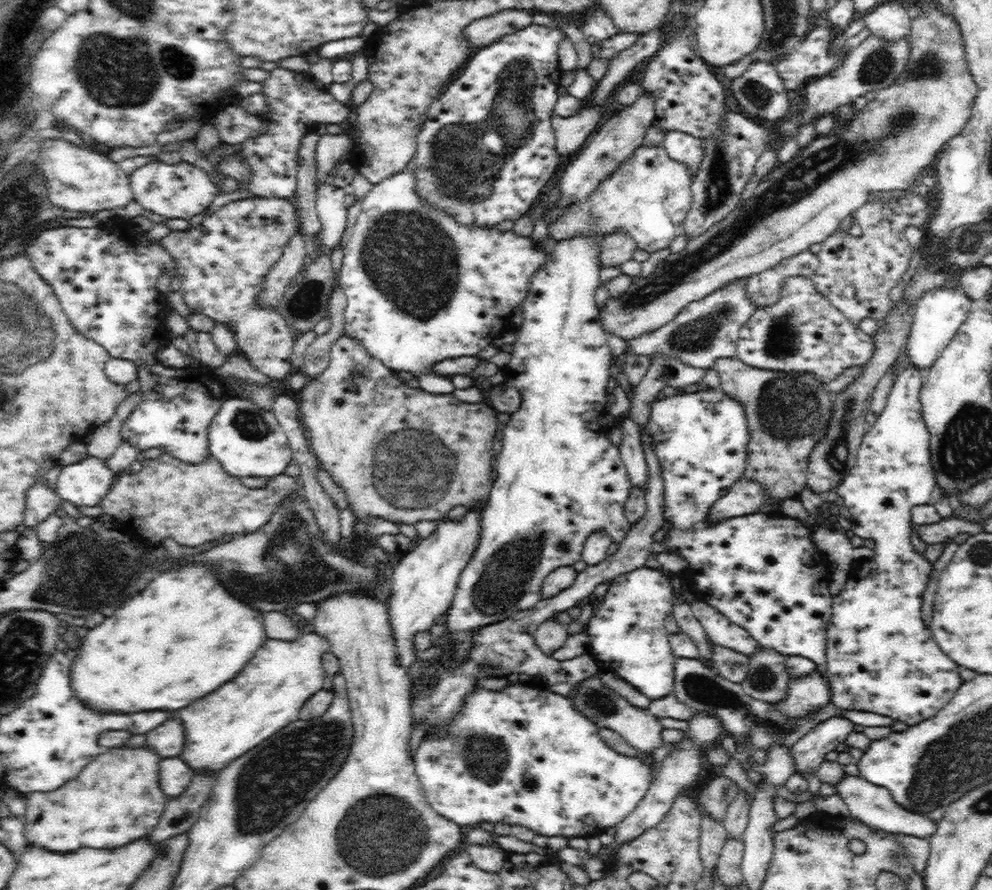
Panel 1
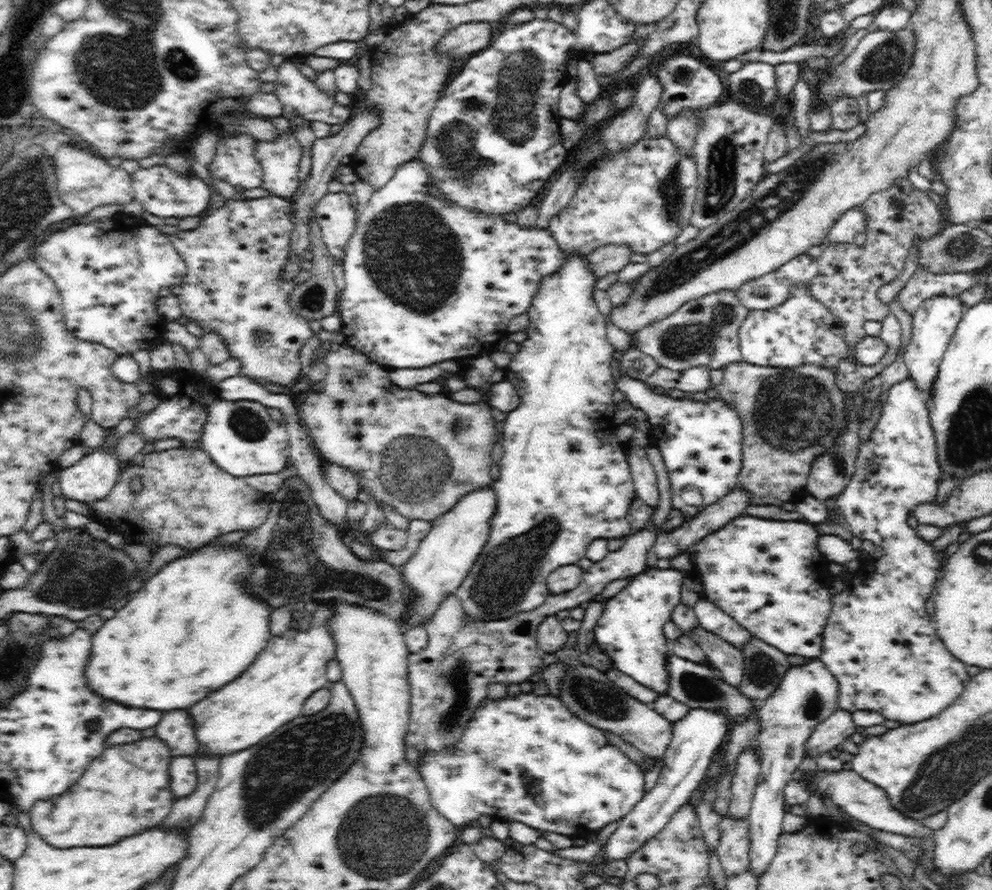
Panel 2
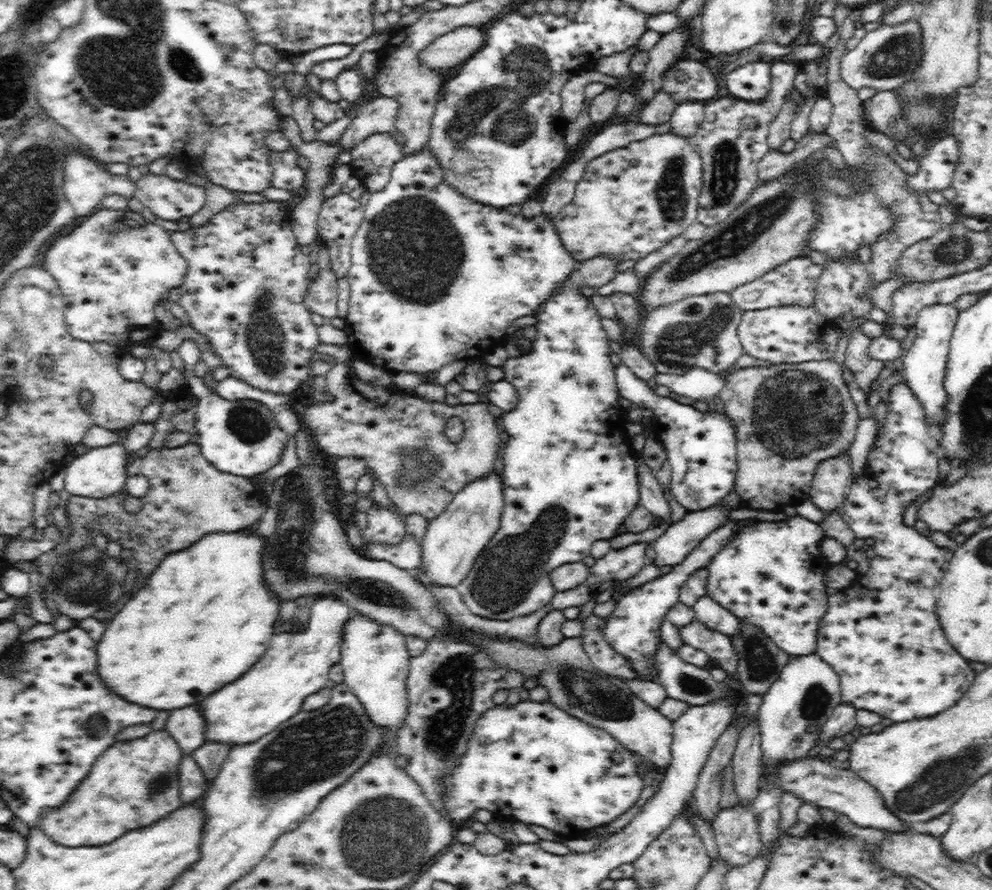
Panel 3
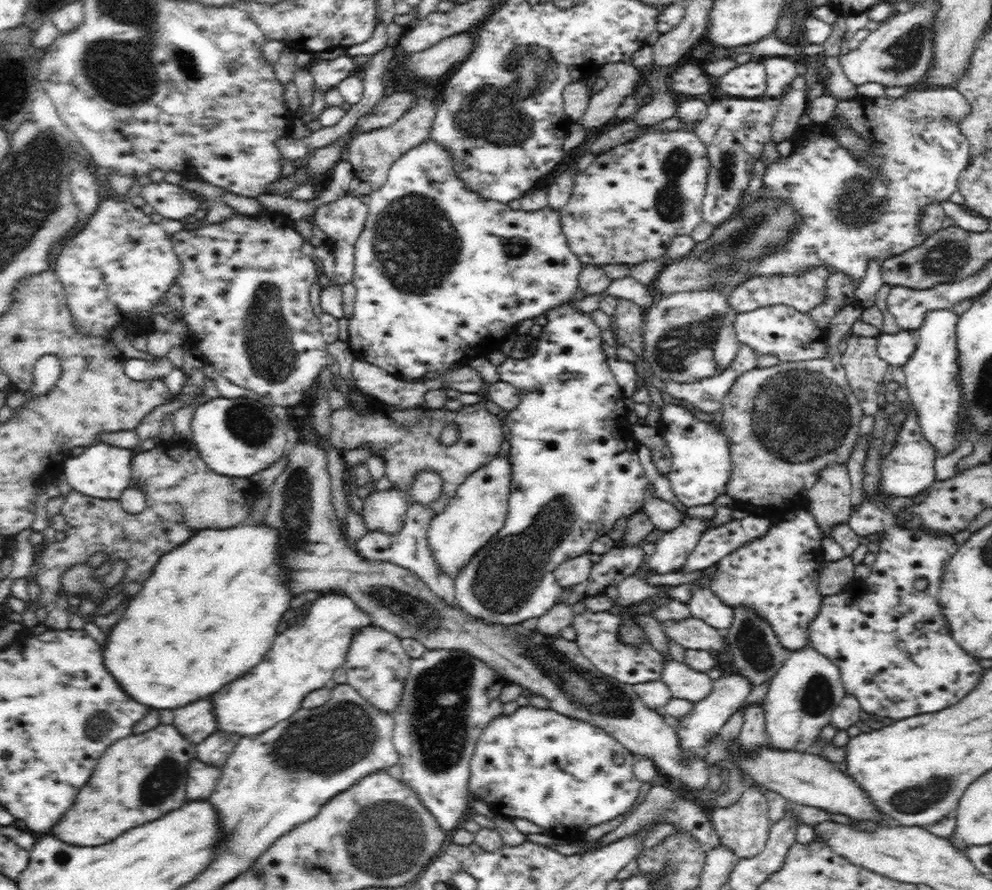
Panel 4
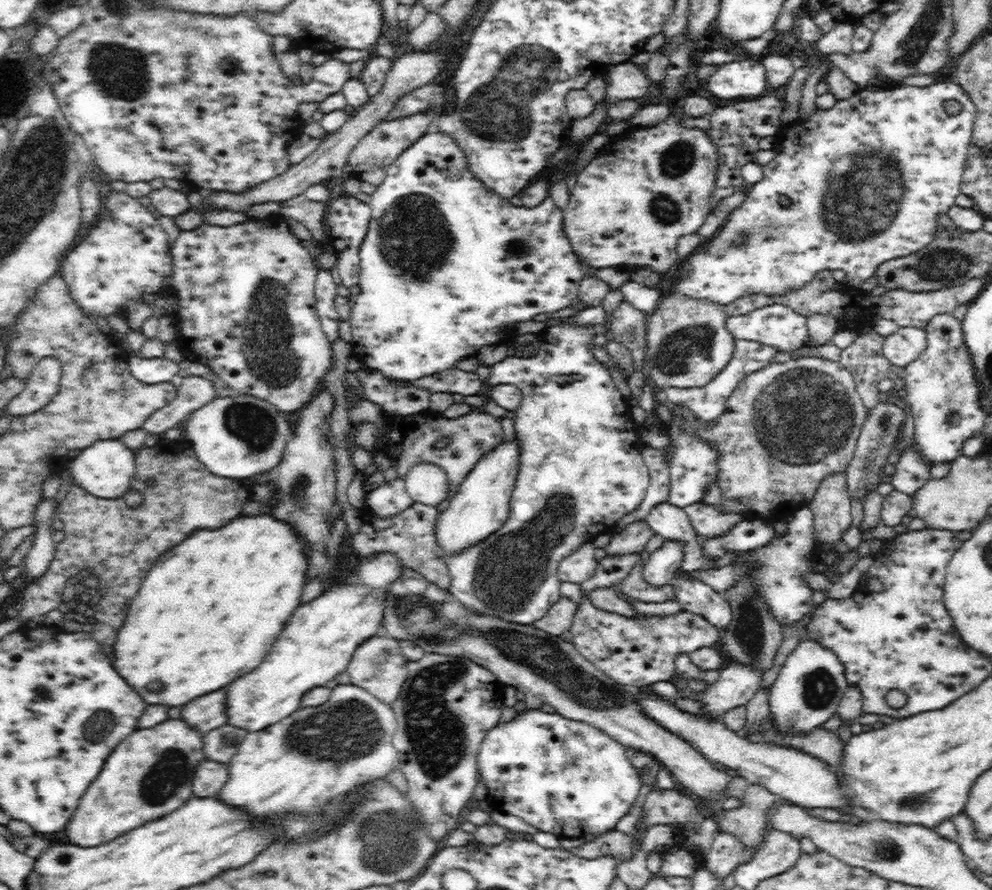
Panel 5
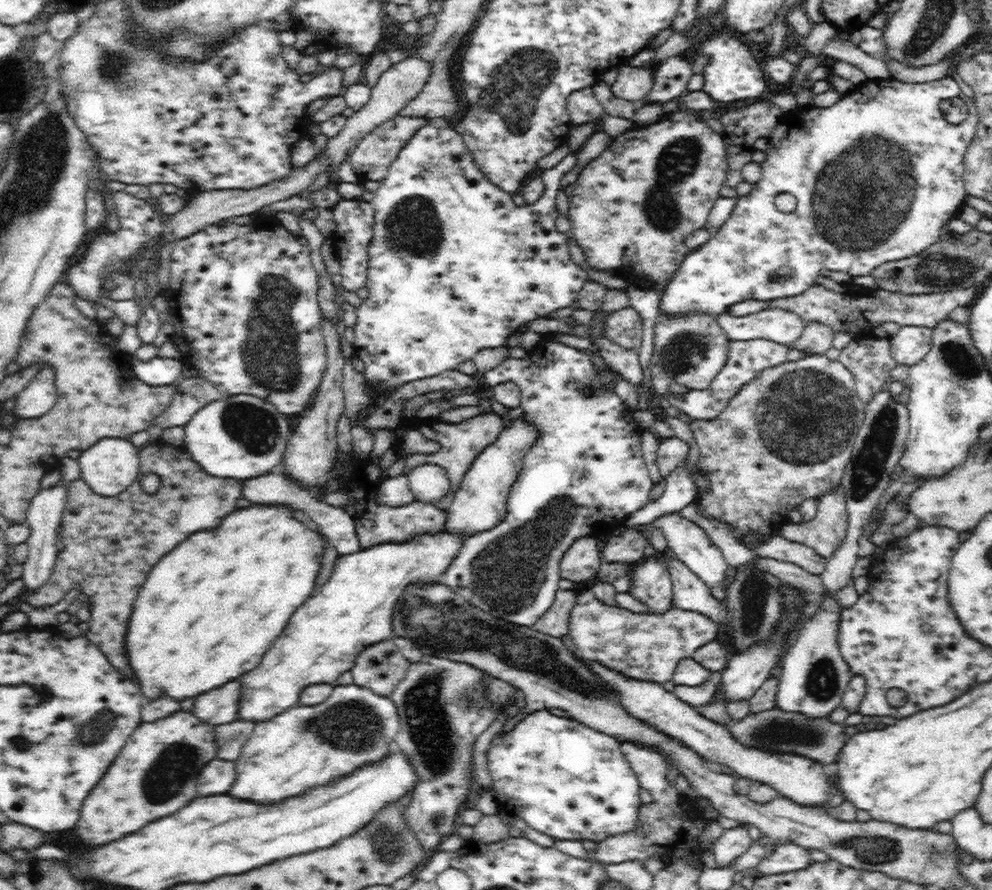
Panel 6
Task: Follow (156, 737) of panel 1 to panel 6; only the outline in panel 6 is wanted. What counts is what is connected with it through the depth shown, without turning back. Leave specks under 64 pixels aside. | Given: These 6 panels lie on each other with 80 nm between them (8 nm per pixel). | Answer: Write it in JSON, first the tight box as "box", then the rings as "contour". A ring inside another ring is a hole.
{"box":[191,679,242,726],"contour":[[[239,679],[232,680],[198,695],[191,710],[204,720],[204,723],[214,726],[229,724],[237,720],[240,698],[242,698],[241,682]]]}

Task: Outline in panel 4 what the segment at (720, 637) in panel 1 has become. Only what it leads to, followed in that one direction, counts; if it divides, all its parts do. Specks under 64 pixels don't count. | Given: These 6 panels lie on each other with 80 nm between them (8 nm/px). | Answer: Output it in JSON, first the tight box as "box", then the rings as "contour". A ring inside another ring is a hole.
{"box":[686,583,734,632],"contour":[[[708,583],[700,588],[694,588],[686,605],[692,617],[698,617],[721,632],[732,626],[734,609],[724,604],[715,592],[712,592]]]}

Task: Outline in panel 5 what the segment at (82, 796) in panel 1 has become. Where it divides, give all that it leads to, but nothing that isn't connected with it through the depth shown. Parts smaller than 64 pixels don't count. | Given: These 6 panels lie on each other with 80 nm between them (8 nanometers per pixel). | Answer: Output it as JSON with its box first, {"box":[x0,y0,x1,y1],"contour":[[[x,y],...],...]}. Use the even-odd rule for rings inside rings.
{"box":[66,719,207,846],"contour":[[[167,719],[157,723],[154,727],[141,728],[115,746],[115,752],[107,758],[103,772],[95,778],[83,798],[79,802],[75,816],[71,824],[67,826],[66,836],[70,842],[78,846],[98,846],[104,842],[110,842],[134,828],[153,822],[160,816],[174,813],[176,809],[186,804],[193,797],[191,780],[194,778],[195,770],[207,758],[205,732],[188,724],[187,720]]]}

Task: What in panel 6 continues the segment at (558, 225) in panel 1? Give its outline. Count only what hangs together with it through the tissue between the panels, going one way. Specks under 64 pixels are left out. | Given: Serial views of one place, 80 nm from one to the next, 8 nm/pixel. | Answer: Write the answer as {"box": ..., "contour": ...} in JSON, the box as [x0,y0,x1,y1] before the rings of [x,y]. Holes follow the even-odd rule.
{"box":[566,109,728,292],"contour":[[[685,109],[678,110],[676,113],[665,113],[655,123],[628,130],[628,132],[613,139],[612,144],[598,158],[590,160],[579,173],[574,184],[573,197],[569,198],[569,210],[566,213],[566,216],[572,222],[572,228],[567,233],[568,238],[577,242],[591,268],[598,271],[614,272],[614,274],[626,280],[629,285],[661,292],[671,281],[672,276],[676,274],[684,257],[690,252],[686,244],[688,236],[696,230],[701,230],[706,225],[714,203],[721,197],[719,190],[724,181],[727,180],[728,174],[727,160],[727,147],[722,135],[708,127],[704,119],[690,115]]]}

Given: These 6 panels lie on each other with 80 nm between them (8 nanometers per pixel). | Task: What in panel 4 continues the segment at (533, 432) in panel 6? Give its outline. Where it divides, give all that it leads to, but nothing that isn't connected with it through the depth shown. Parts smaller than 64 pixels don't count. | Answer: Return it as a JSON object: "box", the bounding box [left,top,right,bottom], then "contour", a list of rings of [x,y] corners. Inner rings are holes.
{"box":[427,456,512,579],"contour":[[[494,456],[476,472],[469,474],[460,485],[444,511],[432,517],[427,532],[435,561],[443,573],[453,579],[460,568],[464,568],[472,556],[479,554],[486,542],[504,526],[512,490],[510,456]]]}

